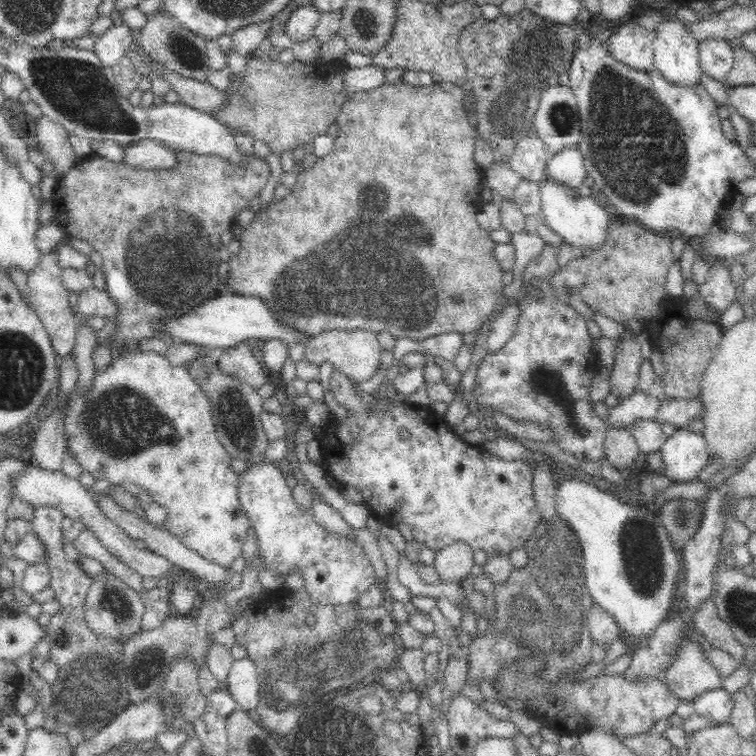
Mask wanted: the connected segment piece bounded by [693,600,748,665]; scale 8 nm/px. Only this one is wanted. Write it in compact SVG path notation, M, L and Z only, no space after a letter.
M712 600L696 611L694 620L693 629L696 635L703 636L714 648L725 650L738 664L743 664L748 645L734 636L730 627L718 616Z

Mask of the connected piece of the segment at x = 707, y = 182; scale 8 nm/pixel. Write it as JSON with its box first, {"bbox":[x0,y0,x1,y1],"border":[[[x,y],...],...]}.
{"bbox":[568,35,754,237],"border":[[[588,35],[580,37],[580,48],[578,48],[578,54],[574,58],[568,74],[568,85],[575,94],[580,119],[582,135],[578,149],[582,153],[586,176],[590,176],[595,182],[594,186],[598,187],[600,192],[606,196],[608,199],[607,206],[628,221],[634,222],[652,232],[660,232],[660,234],[674,232],[674,234],[681,234],[682,237],[704,236],[710,233],[710,230],[720,220],[718,211],[724,210],[724,207],[728,206],[735,192],[738,191],[737,186],[746,178],[754,176],[754,171],[752,171],[752,165],[744,156],[744,151],[739,145],[736,145],[722,134],[718,108],[706,92],[706,89],[704,87],[696,87],[695,89],[676,87],[666,82],[654,67],[646,72],[638,72],[632,68],[627,68],[624,64],[620,64],[614,58],[611,58],[605,42],[599,43],[588,37]]]}

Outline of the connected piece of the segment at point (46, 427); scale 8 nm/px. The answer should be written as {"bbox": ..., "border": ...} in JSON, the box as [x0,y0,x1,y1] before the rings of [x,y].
{"bbox":[32,413,65,472],"border":[[[54,413],[42,426],[36,429],[33,440],[32,458],[35,466],[43,472],[60,472],[65,450],[65,435],[61,424],[61,414]]]}

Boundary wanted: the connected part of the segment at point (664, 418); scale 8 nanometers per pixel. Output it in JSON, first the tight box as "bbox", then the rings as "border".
{"bbox":[653,399,701,428],"border":[[[672,399],[662,402],[658,413],[653,419],[658,425],[670,424],[676,428],[687,426],[691,421],[698,420],[701,416],[700,401],[687,402],[686,400]]]}

